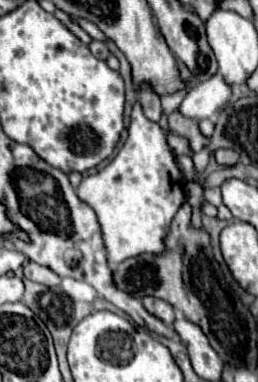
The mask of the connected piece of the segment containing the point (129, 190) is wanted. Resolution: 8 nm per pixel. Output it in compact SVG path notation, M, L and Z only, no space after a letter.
M139 102L133 106L129 122L127 140L119 154L103 170L85 176L77 186L77 196L97 214L109 266L143 252L157 254L165 250L165 230L169 230L169 222L181 202L187 200L185 184L165 132L159 124L145 118Z

